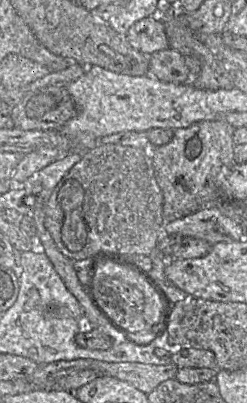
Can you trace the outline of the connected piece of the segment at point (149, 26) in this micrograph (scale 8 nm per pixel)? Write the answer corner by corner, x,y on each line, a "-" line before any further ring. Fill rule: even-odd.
159,16
146,17
134,23
125,39
134,49
147,56
169,48
165,27

